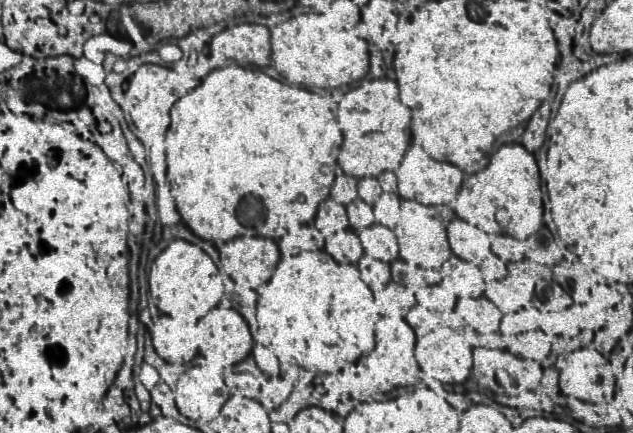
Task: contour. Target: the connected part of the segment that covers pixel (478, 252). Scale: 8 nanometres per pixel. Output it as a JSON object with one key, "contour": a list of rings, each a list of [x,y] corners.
{"contour":[[[455,218],[449,228],[447,228],[447,234],[449,234],[449,244],[451,244],[451,250],[471,262],[471,264],[481,264],[485,260],[485,256],[491,252],[491,246],[489,246],[489,236],[471,226],[469,222],[463,222],[461,218]]]}

